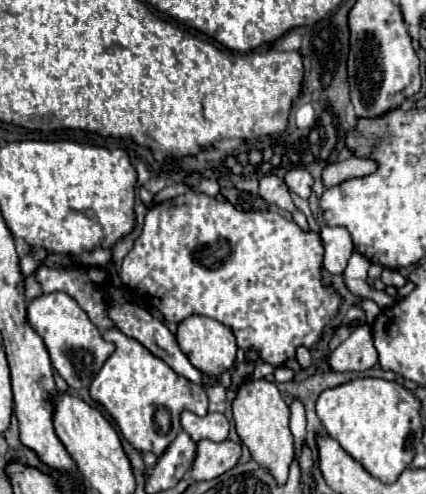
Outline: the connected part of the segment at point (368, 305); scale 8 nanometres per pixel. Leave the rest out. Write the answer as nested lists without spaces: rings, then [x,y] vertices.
[[[363,299],[358,303],[358,306],[362,308],[366,314],[366,321],[368,324],[372,325],[376,318],[381,314],[382,310],[378,307],[378,305],[372,300]]]

